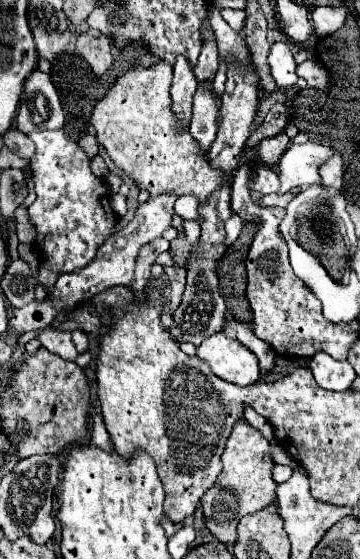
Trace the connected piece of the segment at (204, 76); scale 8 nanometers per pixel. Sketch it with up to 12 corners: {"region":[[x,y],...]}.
{"region":[[203,30],[205,44],[195,66],[197,84],[211,84],[219,68],[217,42]]}

